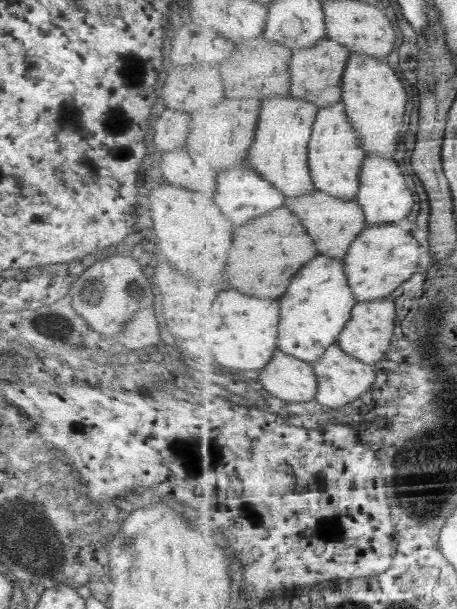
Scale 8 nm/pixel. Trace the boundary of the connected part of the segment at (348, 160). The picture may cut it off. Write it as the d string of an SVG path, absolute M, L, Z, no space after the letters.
M344 101L320 109L310 146L311 170L315 176L317 188L337 198L357 201L359 192L362 190L362 170L368 154L363 150L362 141L359 134L355 132L355 126L351 124Z

